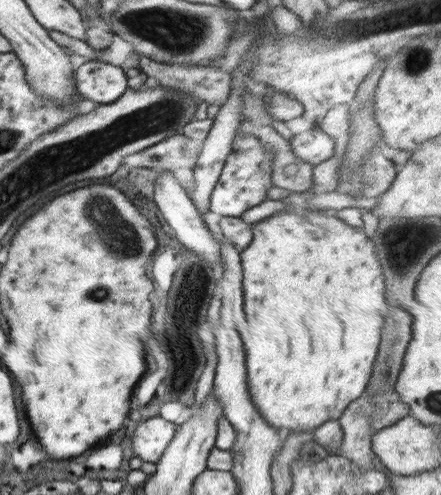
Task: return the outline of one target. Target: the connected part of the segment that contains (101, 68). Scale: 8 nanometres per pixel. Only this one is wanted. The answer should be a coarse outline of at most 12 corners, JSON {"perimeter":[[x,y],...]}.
{"perimeter":[[98,60],[75,66],[82,98],[109,104],[128,88],[126,70]]}

